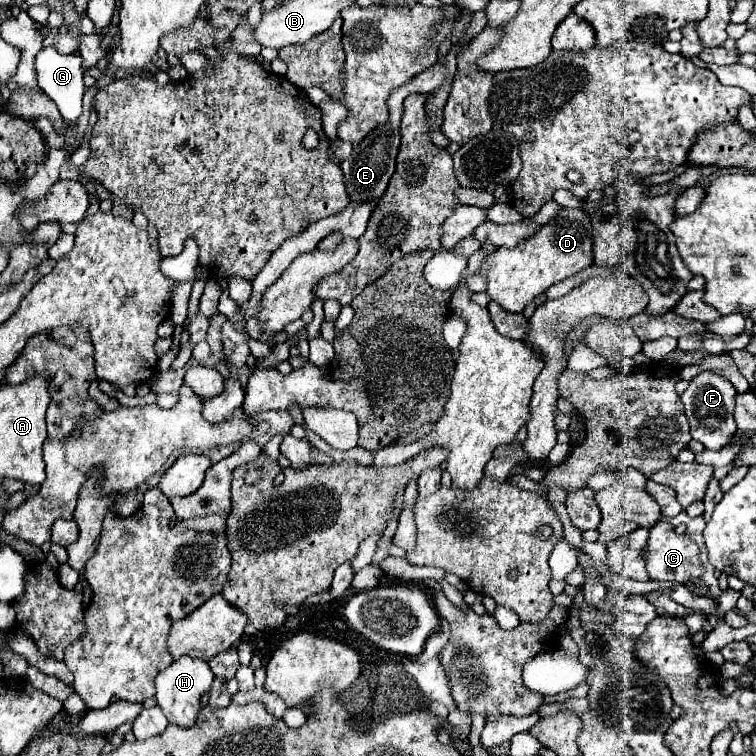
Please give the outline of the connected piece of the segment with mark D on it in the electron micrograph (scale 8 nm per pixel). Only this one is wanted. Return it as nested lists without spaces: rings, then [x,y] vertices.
[[[561,209],[553,221],[543,225],[515,249],[501,247],[491,253],[481,265],[481,275],[487,277],[487,293],[493,301],[509,313],[523,313],[533,297],[591,265],[591,217],[581,209]]]

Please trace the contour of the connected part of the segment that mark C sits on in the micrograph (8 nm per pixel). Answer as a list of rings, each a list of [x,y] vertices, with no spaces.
[[[659,521],[649,529],[649,539],[647,539],[647,547],[643,549],[643,559],[645,559],[645,567],[647,573],[653,581],[661,581],[661,583],[689,583],[695,581],[701,573],[703,573],[703,565],[699,561],[699,549],[697,545],[685,537],[685,535],[675,535],[675,529],[671,523]]]

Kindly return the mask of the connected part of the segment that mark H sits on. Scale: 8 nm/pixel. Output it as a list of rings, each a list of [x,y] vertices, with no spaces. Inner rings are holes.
[[[181,657],[173,661],[167,669],[159,671],[155,677],[155,687],[157,687],[155,699],[161,711],[165,713],[167,721],[179,727],[193,727],[197,713],[201,709],[201,697],[209,691],[213,677],[215,675],[209,669],[209,665],[203,659],[193,659],[193,657]]]

